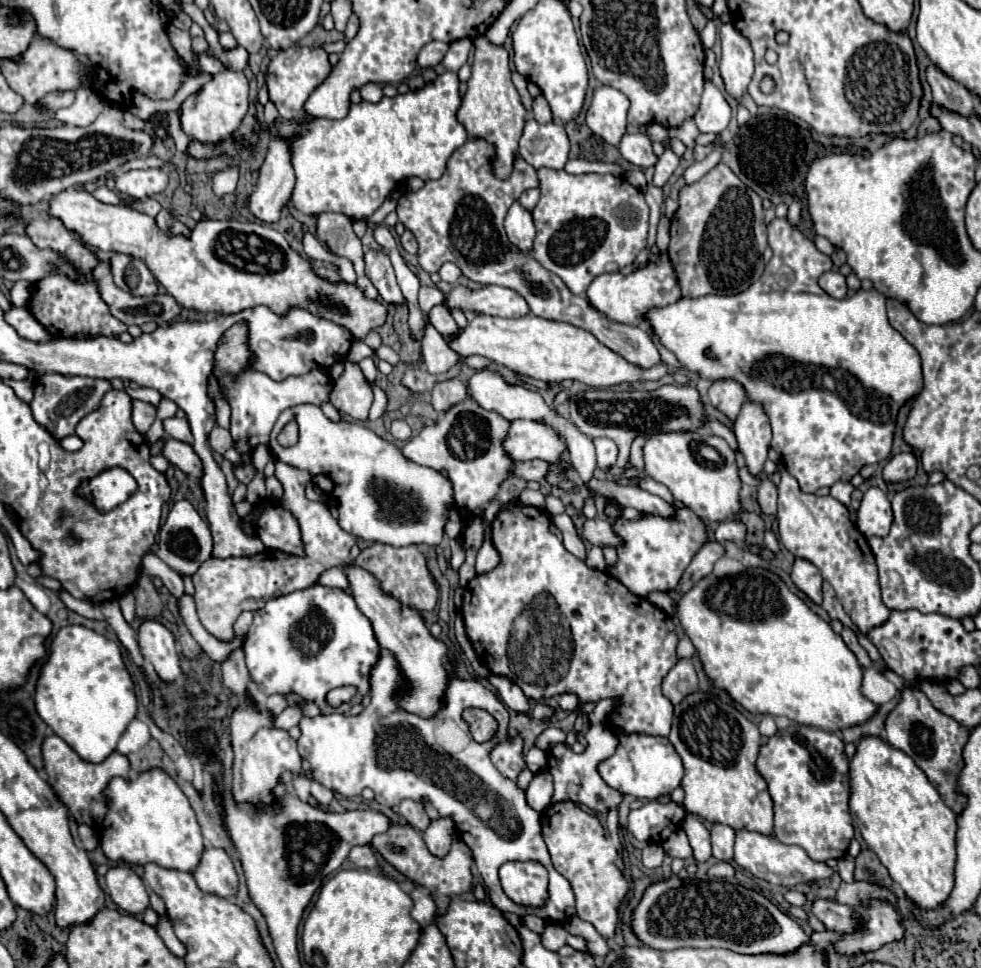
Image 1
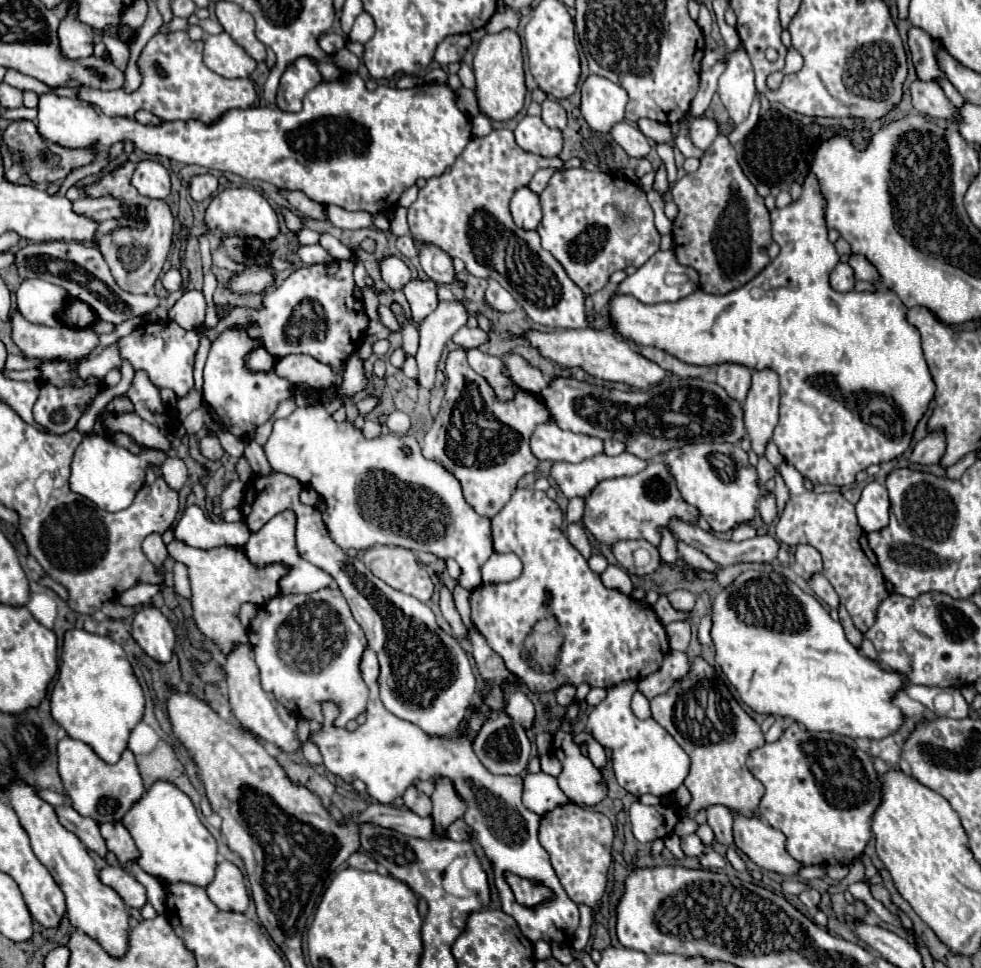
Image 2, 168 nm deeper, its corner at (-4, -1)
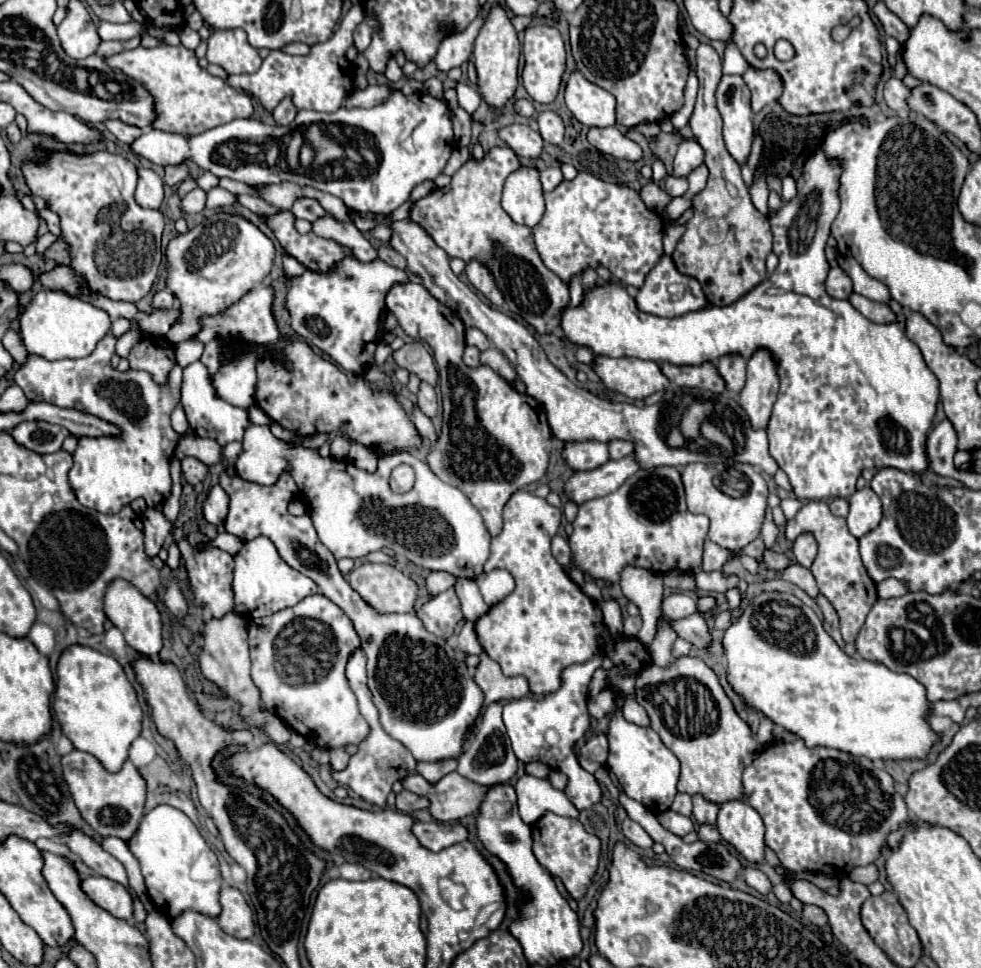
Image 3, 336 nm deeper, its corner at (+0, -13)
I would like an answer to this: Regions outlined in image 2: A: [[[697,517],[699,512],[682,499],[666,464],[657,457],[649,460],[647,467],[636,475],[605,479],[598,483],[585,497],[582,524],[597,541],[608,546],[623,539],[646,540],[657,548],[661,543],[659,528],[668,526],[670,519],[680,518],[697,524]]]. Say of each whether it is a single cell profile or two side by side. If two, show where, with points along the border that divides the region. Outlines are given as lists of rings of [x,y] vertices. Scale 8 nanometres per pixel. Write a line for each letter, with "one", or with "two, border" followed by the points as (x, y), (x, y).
A: one

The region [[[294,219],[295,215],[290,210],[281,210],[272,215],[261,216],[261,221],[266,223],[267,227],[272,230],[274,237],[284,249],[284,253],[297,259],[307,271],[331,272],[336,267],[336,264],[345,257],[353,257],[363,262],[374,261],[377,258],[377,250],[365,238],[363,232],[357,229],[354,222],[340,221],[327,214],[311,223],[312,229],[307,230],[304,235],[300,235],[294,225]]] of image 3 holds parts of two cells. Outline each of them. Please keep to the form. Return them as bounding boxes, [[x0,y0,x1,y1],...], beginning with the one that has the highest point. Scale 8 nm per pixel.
[[261,210,355,273],[312,215,377,262]]

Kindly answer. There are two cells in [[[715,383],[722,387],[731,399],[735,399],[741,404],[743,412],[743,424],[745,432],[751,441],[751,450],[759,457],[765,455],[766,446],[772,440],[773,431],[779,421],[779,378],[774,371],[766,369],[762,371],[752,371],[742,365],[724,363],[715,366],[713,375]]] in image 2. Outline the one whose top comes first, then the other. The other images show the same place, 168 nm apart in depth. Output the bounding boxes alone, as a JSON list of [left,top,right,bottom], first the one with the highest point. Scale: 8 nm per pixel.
[[713,363,752,404],[742,369,779,457]]

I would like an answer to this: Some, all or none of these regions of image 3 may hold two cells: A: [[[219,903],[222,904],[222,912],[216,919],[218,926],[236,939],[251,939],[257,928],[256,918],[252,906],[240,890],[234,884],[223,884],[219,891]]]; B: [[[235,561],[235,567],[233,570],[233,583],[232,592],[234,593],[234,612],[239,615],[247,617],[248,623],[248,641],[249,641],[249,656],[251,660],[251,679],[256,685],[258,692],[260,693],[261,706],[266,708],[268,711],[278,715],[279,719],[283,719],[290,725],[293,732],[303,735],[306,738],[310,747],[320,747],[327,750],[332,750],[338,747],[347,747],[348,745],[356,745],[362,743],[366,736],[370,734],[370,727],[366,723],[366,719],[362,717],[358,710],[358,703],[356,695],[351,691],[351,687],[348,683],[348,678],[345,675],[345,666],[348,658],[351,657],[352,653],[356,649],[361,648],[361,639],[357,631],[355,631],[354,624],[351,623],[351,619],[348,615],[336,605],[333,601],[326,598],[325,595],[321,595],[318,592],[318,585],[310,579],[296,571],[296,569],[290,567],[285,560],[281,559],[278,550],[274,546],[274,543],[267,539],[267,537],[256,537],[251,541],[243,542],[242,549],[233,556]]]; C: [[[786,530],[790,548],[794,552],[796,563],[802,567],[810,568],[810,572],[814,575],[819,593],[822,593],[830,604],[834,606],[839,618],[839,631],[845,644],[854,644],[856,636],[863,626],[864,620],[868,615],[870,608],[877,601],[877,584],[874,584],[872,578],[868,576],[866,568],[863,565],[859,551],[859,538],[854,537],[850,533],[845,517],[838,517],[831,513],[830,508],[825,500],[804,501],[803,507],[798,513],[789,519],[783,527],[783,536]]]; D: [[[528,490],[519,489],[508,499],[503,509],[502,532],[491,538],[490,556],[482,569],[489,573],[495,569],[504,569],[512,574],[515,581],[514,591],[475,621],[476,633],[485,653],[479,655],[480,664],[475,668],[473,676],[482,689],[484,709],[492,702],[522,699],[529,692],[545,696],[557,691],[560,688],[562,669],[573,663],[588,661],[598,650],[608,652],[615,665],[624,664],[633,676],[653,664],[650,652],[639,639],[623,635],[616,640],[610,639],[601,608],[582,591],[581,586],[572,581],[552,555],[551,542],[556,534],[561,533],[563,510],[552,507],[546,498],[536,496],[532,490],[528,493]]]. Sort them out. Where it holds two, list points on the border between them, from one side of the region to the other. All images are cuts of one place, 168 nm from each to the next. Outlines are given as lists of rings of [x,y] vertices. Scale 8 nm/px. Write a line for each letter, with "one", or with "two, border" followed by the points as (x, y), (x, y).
A: one
B: two, border (318, 593), (308, 594), (292, 606), (282, 608), (272, 614), (250, 617), (248, 619)
C: two, border (791, 544), (802, 532), (809, 531), (813, 535), (816, 541), (816, 554), (810, 567)
D: two, border (485, 653), (507, 676), (522, 674), (527, 679), (530, 691)

